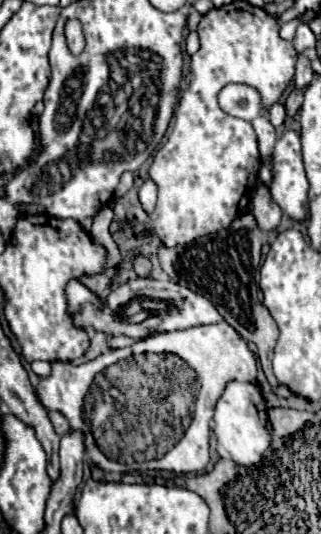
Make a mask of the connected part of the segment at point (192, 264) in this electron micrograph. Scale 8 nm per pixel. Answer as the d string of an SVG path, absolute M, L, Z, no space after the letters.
M241 215L237 217L229 229L219 231L215 235L199 237L197 241L191 241L189 245L177 245L169 249L167 245L159 243L157 255L161 267L173 277L187 283L191 291L201 293L207 297L217 311L225 317L225 321L235 327L245 341L251 341L257 345L257 355L263 365L263 371L271 385L277 385L273 373L271 373L271 357L273 347L279 337L277 323L273 321L271 313L265 309L265 305L259 301L259 287L255 283L255 275L259 271L261 261L261 237L253 215Z

